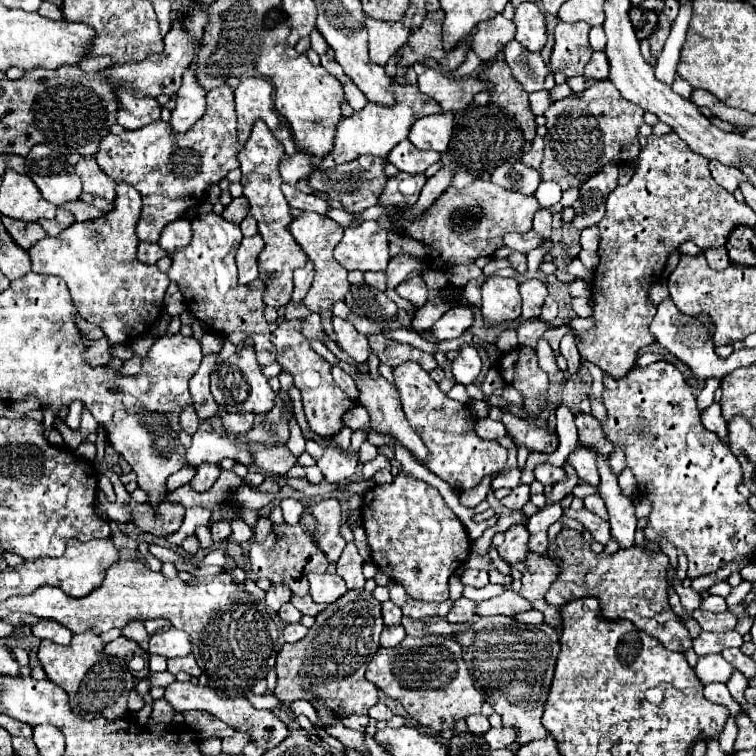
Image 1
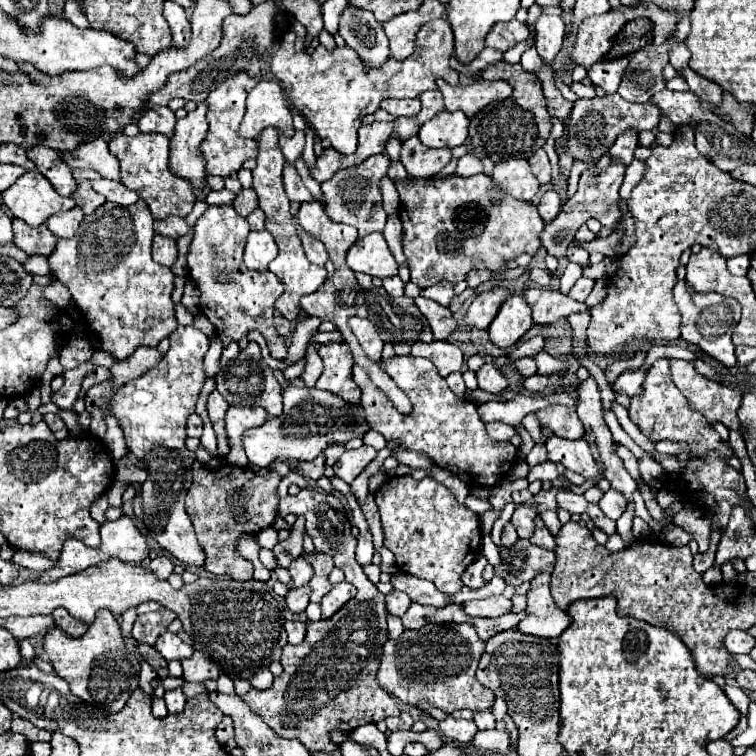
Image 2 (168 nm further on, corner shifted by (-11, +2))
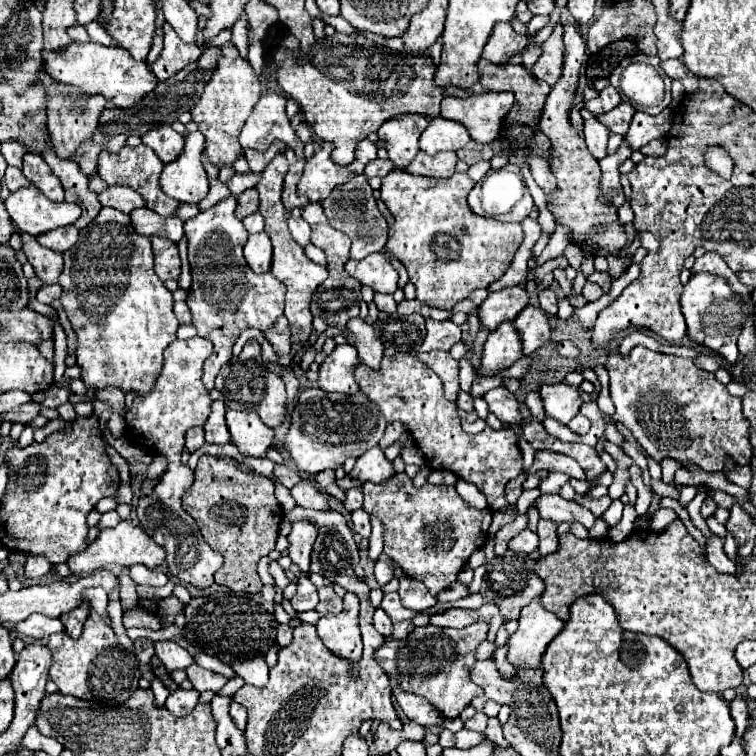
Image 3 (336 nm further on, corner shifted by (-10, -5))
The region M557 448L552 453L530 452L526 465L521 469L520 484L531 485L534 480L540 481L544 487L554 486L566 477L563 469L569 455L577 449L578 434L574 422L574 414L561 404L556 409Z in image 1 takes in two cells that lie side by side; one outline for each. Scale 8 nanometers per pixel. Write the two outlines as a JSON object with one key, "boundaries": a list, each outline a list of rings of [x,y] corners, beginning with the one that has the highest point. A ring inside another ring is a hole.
{"boundaries":[[[[564,404],[559,405],[555,412],[556,427],[554,434],[557,436],[557,448],[552,453],[530,452],[526,465],[521,469],[520,484],[530,486],[536,479],[534,468],[541,464],[563,467],[572,451],[577,449],[578,434],[574,422],[574,414]]],[[[541,464],[534,468],[536,481],[540,481],[544,487],[554,486],[566,477],[566,470],[563,467],[552,466],[550,464]]]]}

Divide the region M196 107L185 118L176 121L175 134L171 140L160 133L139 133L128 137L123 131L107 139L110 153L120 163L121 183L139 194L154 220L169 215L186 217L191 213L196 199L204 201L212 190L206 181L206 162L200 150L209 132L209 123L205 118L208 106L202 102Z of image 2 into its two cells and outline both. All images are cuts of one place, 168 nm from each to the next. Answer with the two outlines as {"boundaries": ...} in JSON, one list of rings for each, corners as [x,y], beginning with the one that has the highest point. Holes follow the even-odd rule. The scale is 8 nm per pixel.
{"boundaries":[[[[205,102],[197,104],[194,111],[176,121],[175,134],[170,140],[170,170],[191,184],[196,199],[204,201],[211,192],[206,181],[206,162],[200,150],[209,132],[205,118],[208,106]]],[[[118,131],[107,142],[110,153],[119,160],[121,183],[139,194],[154,220],[161,220],[169,215],[186,217],[191,213],[196,198],[189,181],[171,173],[168,137],[160,133],[139,133],[137,136],[128,137],[123,131]]]]}

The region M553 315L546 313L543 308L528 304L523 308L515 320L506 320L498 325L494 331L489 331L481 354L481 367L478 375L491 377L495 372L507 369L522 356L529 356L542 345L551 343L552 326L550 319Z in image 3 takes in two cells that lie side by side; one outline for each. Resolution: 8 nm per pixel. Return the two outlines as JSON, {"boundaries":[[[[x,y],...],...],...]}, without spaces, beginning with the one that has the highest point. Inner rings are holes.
{"boundaries":[[[[528,304],[515,316],[514,327],[519,333],[523,355],[529,356],[542,345],[552,342],[552,317],[553,315],[546,313],[543,308],[532,304]]],[[[506,320],[494,331],[489,331],[481,354],[478,375],[491,377],[495,372],[507,369],[522,358],[522,345],[514,321]]]]}

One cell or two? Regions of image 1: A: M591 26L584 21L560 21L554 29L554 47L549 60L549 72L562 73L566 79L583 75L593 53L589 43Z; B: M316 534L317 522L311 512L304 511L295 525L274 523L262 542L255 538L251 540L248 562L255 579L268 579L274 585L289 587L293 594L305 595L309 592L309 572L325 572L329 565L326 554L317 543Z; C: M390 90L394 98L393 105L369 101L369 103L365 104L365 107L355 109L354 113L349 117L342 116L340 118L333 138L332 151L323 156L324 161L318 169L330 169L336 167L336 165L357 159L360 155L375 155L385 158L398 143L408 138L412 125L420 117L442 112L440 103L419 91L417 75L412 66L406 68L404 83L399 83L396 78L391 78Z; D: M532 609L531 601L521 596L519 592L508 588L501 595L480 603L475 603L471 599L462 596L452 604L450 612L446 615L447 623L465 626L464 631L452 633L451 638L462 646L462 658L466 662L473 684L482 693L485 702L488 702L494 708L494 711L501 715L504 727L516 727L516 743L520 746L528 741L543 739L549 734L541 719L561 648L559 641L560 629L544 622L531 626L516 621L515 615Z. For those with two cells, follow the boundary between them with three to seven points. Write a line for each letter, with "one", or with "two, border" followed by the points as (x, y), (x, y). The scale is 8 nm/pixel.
A: one
B: one
C: one
D: two, border (477, 603), (475, 611), (478, 614), (514, 616)

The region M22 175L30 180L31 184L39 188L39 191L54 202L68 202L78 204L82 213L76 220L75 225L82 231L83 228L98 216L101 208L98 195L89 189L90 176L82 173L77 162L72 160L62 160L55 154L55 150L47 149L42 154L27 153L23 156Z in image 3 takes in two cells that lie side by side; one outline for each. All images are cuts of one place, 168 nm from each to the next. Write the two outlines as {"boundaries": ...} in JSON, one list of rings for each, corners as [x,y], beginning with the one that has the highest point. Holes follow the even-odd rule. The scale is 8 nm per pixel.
{"boundaries":[[[[52,148],[42,152],[41,156],[62,183],[65,202],[80,206],[82,213],[75,225],[82,231],[90,221],[98,216],[103,207],[99,203],[98,195],[89,189],[90,176],[82,173],[77,162],[58,158]]],[[[24,154],[21,172],[48,199],[59,203],[65,202],[65,191],[62,183],[60,183],[58,176],[52,173],[41,154]]]]}

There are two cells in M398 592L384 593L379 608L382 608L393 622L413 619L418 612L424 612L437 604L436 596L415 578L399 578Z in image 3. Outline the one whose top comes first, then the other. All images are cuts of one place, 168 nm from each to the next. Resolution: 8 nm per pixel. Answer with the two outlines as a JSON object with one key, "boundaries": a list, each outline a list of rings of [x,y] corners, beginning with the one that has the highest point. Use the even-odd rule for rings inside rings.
{"boundaries":[[[[405,575],[399,580],[398,594],[404,607],[414,612],[424,612],[437,604],[436,596],[430,594],[422,582]]],[[[398,592],[384,593],[379,608],[382,608],[393,622],[413,619],[418,614],[418,612],[414,612],[409,608],[404,607]]]]}

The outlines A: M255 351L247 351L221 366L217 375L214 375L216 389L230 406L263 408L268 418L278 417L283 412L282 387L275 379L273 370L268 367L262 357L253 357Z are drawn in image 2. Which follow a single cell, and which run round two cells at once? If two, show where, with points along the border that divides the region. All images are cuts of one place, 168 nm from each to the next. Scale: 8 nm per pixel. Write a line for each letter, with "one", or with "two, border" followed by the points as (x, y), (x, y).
A: one

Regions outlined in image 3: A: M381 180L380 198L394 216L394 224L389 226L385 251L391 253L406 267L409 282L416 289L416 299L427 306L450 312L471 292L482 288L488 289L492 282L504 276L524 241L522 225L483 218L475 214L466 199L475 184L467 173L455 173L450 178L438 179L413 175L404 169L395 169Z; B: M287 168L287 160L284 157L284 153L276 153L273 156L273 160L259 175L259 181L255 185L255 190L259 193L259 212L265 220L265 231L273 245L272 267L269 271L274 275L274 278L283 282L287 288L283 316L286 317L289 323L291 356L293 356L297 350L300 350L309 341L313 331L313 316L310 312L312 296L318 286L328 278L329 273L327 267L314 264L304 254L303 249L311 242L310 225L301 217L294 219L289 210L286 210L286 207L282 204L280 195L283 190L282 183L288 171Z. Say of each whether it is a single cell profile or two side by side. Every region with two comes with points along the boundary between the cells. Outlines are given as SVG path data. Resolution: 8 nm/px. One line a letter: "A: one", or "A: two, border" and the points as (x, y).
A: one
B: two, border (289, 213), (286, 220), (287, 226), (291, 237), (302, 249)

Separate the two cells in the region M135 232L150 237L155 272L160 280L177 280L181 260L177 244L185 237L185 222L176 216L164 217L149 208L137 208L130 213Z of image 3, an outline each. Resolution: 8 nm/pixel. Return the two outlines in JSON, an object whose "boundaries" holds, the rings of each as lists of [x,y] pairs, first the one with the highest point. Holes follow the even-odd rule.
{"boundaries":[[[[142,207],[137,208],[136,211],[132,211],[130,217],[135,232],[143,234],[143,236],[164,237],[167,238],[167,240],[176,243],[176,245],[185,237],[185,222],[176,216],[160,216],[157,212]]],[[[158,236],[150,237],[150,243],[158,278],[163,281],[177,280],[181,274],[181,260],[176,243]]]]}

